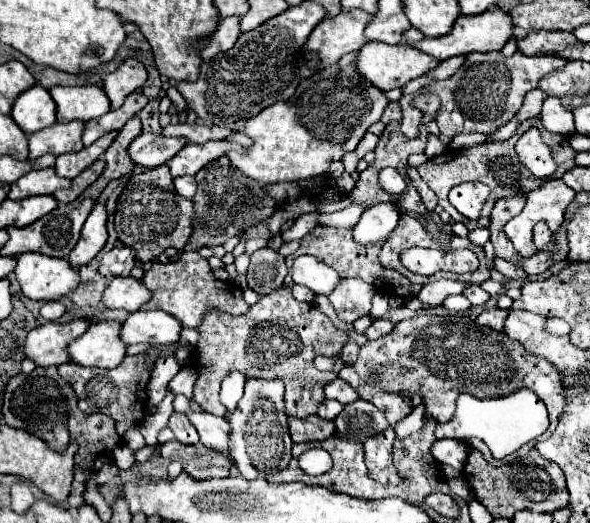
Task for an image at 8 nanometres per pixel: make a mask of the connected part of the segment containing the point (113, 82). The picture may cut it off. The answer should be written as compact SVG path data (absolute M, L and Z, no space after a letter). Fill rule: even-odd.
M128 59L114 73L104 77L104 91L110 99L112 109L118 109L124 103L124 97L142 89L146 83L146 69L138 59Z

